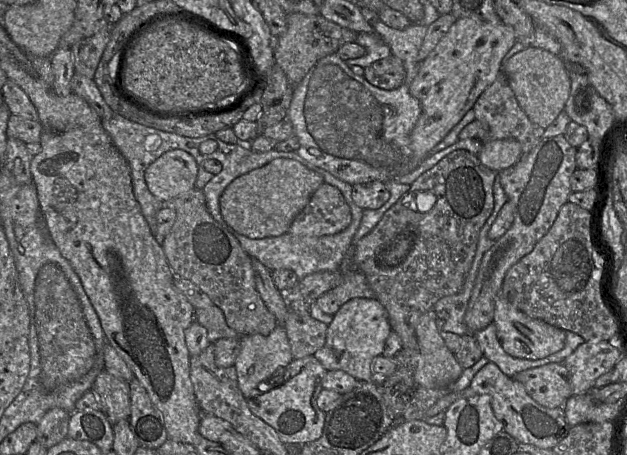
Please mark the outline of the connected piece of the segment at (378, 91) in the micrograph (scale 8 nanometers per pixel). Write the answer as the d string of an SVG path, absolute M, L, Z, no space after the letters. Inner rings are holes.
M381 20L376 21L373 27L375 33L390 47L391 54L403 62L406 71L404 83L393 90L375 87L364 77L353 74L347 63L336 53L329 54L318 60L302 81L294 86L287 114L287 120L292 124L300 143L297 154L350 185L372 181L387 182L409 173L410 135L422 111L420 102L410 94L409 89L419 71L421 62L418 61L418 53L427 27L410 24L406 29L398 30Z

